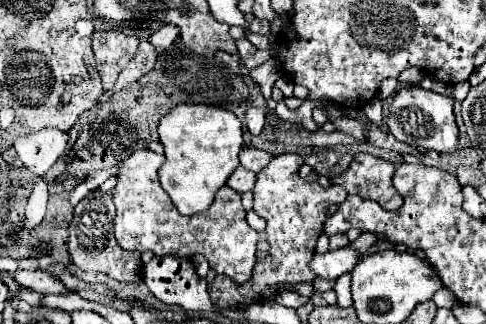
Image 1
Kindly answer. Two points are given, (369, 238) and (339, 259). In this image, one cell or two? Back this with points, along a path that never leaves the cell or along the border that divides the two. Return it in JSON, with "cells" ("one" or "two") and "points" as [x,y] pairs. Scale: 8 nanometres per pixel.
{"cells":"two","points":[[349,245],[354,250],[361,252],[362,255]]}

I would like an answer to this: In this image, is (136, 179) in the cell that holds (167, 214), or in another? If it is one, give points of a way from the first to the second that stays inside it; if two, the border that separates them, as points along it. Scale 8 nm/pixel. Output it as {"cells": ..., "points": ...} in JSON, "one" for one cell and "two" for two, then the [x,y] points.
{"cells":"one","points":[[148,201]]}

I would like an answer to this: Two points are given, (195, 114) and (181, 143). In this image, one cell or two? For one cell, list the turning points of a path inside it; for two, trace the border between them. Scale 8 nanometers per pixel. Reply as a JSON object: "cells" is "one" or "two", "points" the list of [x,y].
{"cells":"one","points":[[194,132]]}

